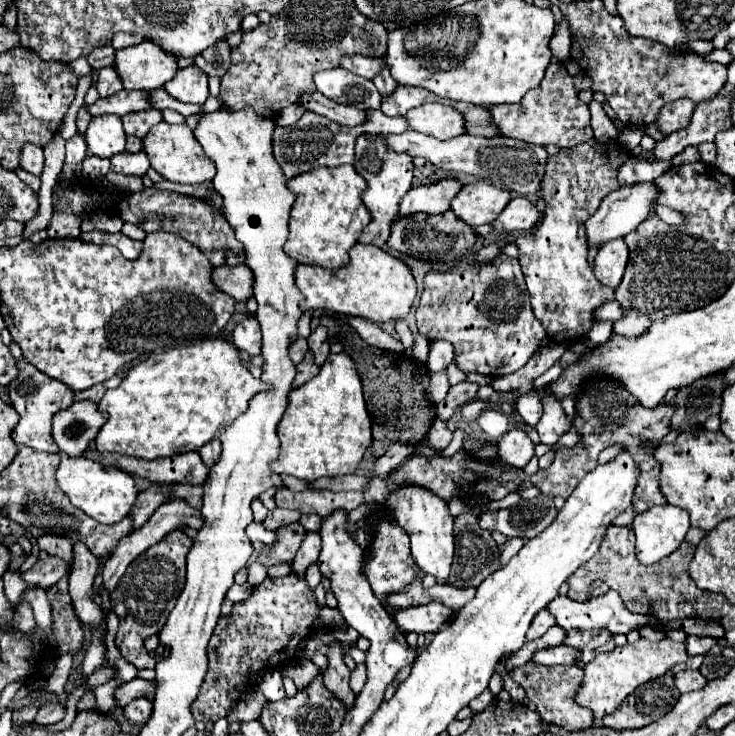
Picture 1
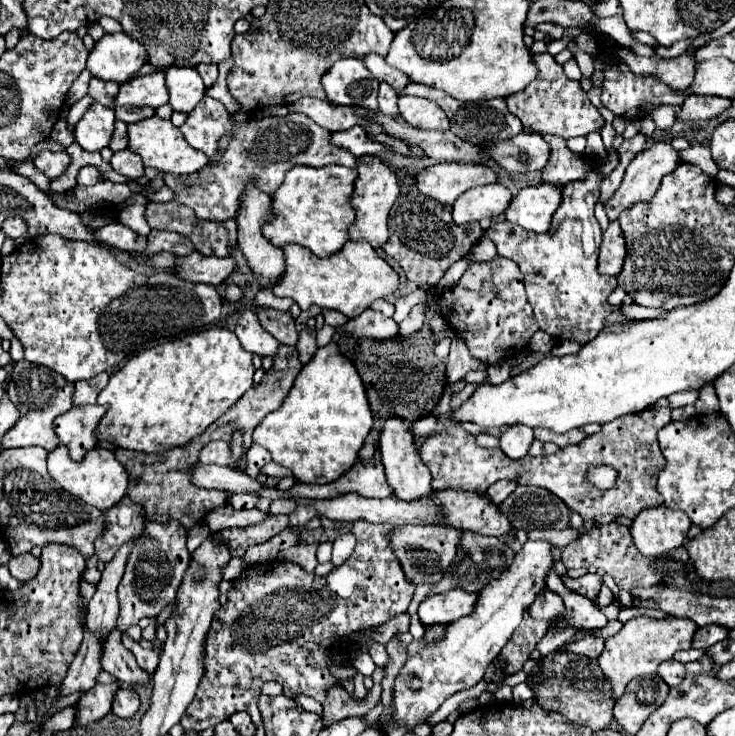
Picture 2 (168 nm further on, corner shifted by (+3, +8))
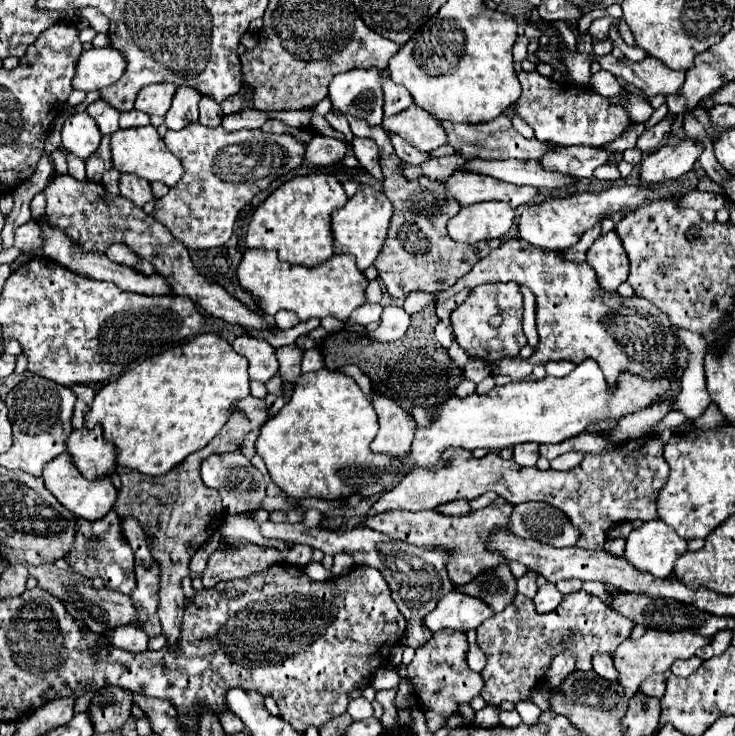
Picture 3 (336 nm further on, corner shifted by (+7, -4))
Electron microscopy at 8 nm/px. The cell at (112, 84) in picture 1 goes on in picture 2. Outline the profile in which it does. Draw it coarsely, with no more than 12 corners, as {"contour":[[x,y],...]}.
{"contour":[[91,78],[89,96],[115,110],[119,84]]}

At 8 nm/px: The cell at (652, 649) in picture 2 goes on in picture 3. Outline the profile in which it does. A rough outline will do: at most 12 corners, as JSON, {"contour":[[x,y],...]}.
{"contour":[[649,628],[611,654],[631,698],[641,682],[709,644],[695,632]]}

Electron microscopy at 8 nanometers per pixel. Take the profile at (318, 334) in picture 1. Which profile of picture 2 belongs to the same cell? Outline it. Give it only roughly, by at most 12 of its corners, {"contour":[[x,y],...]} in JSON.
{"contour":[[303,328],[297,340],[299,360],[307,364],[315,350],[315,330]]}

